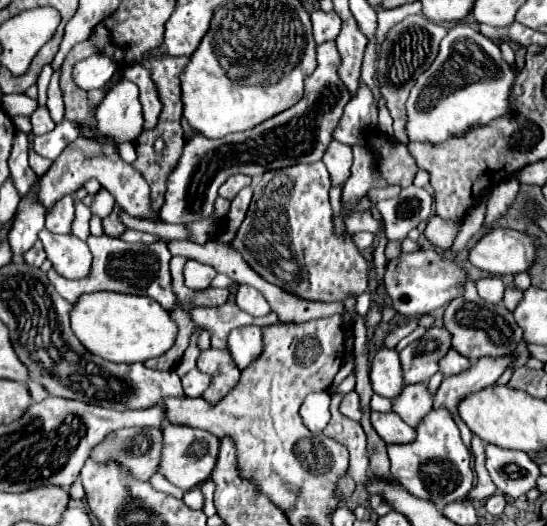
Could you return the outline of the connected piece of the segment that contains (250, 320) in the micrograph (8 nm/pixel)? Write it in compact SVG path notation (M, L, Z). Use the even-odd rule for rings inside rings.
M226 302L220 308L192 308L190 314L196 324L200 324L208 332L212 332L212 348L226 348L226 338L232 328L246 326L246 324L266 326L266 324L278 322L278 316L274 312L270 312L268 316L262 316L262 318L254 318L254 316L248 316L246 312L242 312L232 302Z

